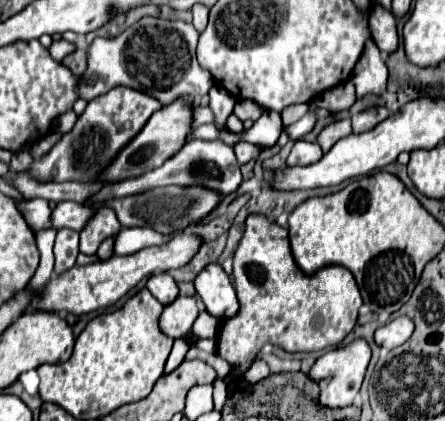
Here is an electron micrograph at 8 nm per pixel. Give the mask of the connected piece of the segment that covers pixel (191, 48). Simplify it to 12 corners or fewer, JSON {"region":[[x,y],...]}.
{"region":[[151,16],[89,48],[79,96],[165,106],[215,82],[193,24]]}

